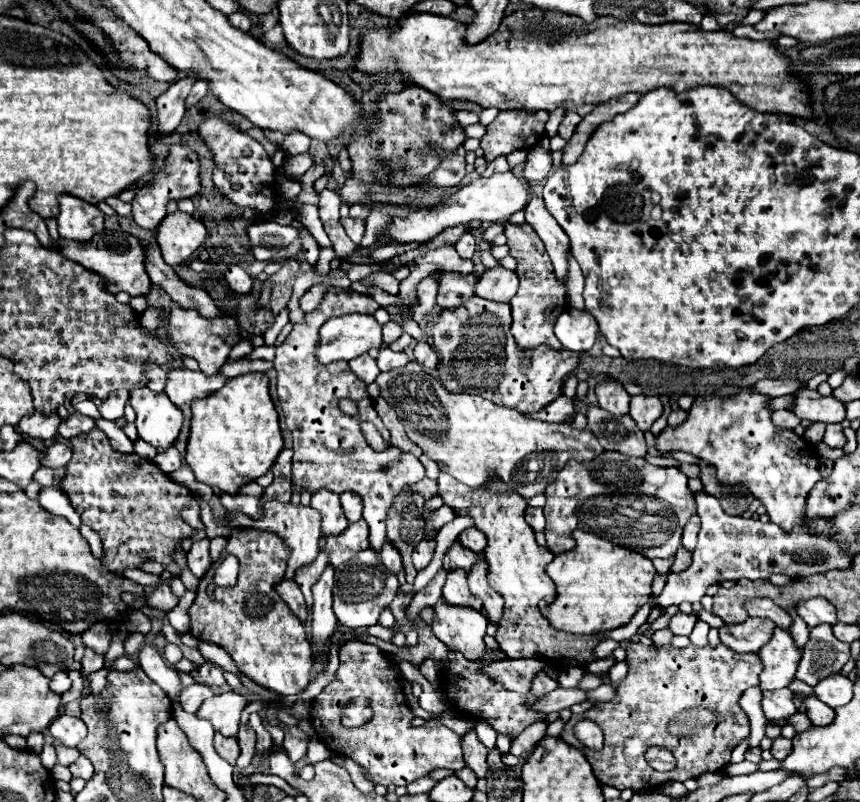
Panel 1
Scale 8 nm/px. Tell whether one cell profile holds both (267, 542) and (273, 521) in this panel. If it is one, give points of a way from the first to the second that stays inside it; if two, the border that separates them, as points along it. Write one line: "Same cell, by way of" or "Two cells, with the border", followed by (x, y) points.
Two cells, with the border (232, 529), (258, 528), (279, 535), (280, 539), (283, 539), (283, 542), (289, 549), (285, 579)

